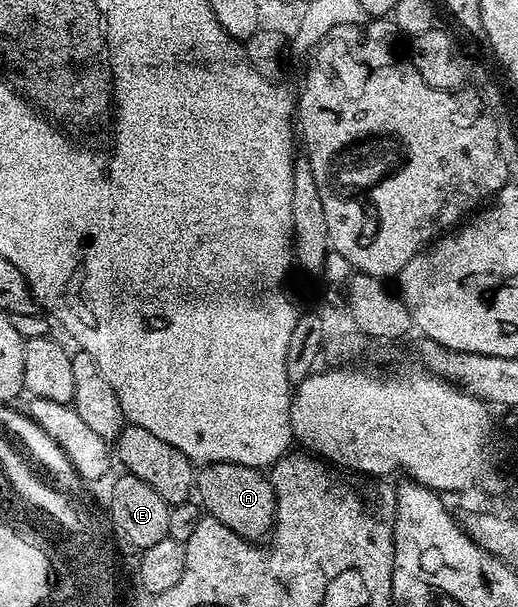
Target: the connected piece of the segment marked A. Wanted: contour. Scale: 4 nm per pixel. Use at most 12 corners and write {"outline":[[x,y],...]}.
{"outline":[[224,460],[195,480],[208,515],[250,542],[277,519],[273,481]]}

